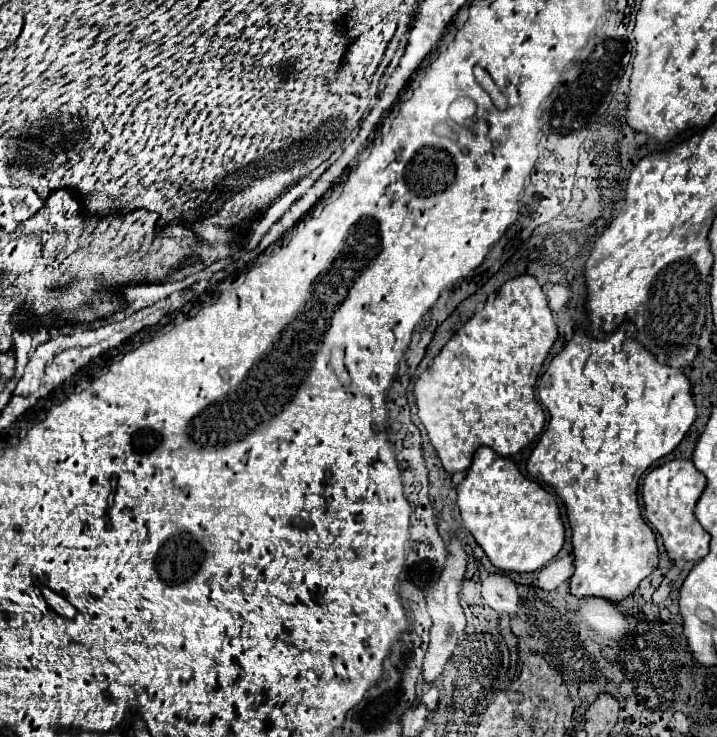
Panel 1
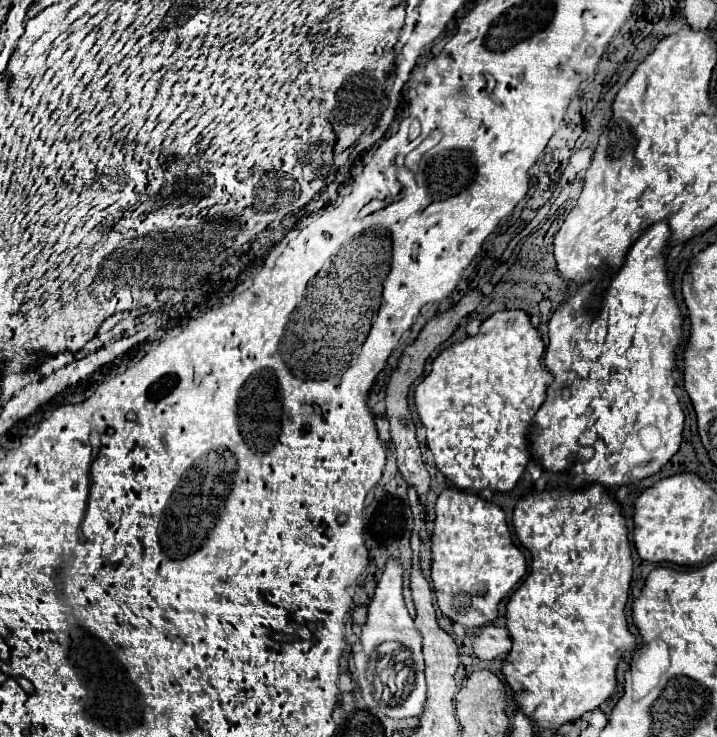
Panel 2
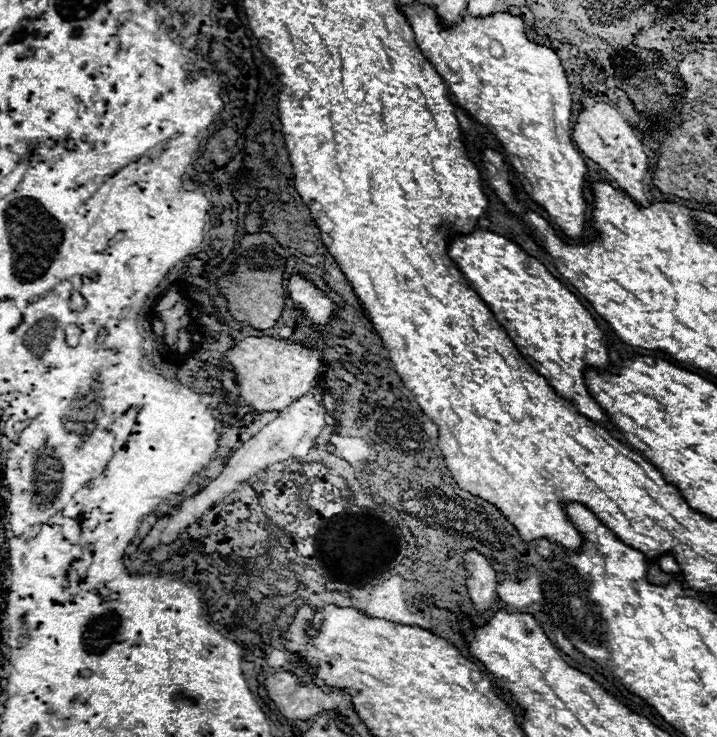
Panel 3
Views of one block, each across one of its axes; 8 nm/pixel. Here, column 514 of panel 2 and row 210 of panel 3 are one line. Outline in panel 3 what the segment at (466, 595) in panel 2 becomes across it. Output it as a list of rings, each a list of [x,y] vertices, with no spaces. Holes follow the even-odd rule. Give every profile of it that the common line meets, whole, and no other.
[[[412,2],[402,6],[402,12],[412,26],[418,48],[434,64],[436,72],[446,82],[448,90],[456,96],[458,104],[482,126],[486,126],[486,130],[500,142],[506,154],[506,162],[514,170],[528,198],[538,204],[566,236],[584,240],[588,212],[584,182],[588,170],[580,150],[572,144],[572,92],[558,54],[552,48],[532,42],[526,34],[526,22],[520,16],[512,16],[508,12],[494,12],[486,18],[474,18],[466,14],[458,24],[448,28],[440,24],[436,6]]]

